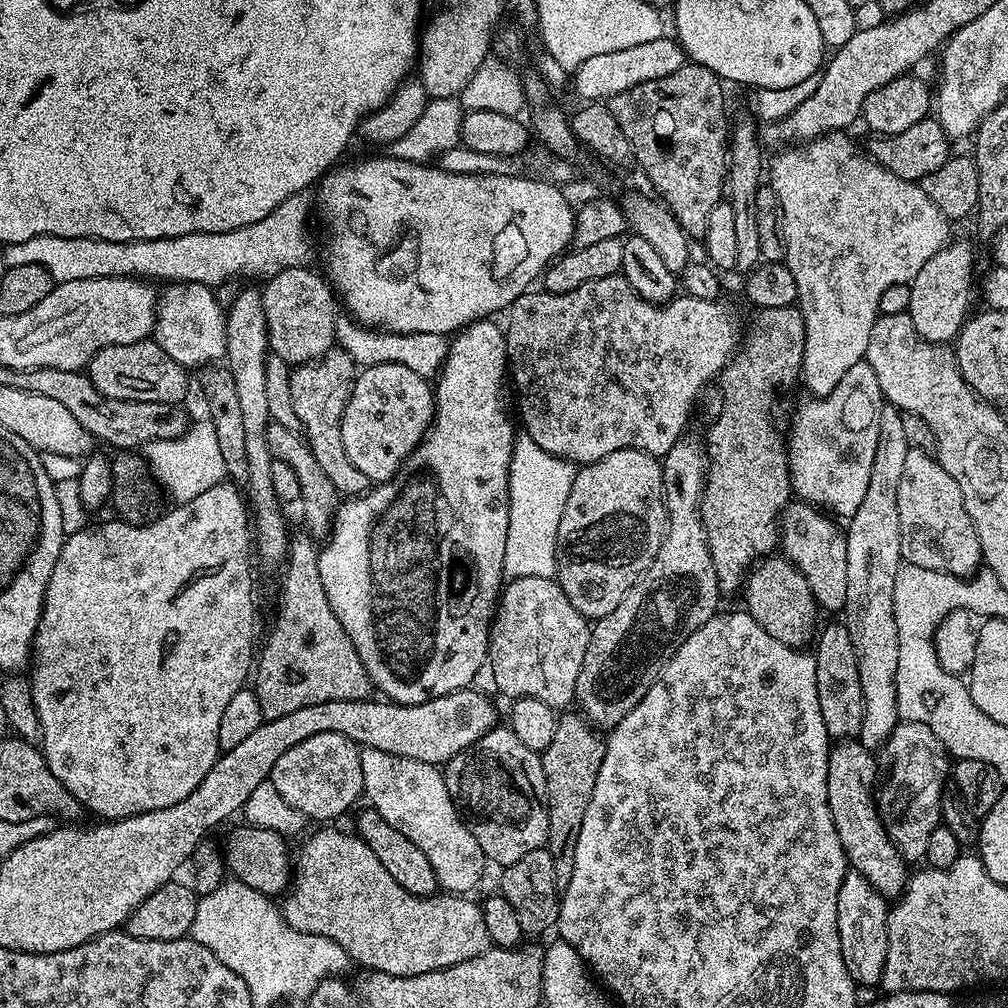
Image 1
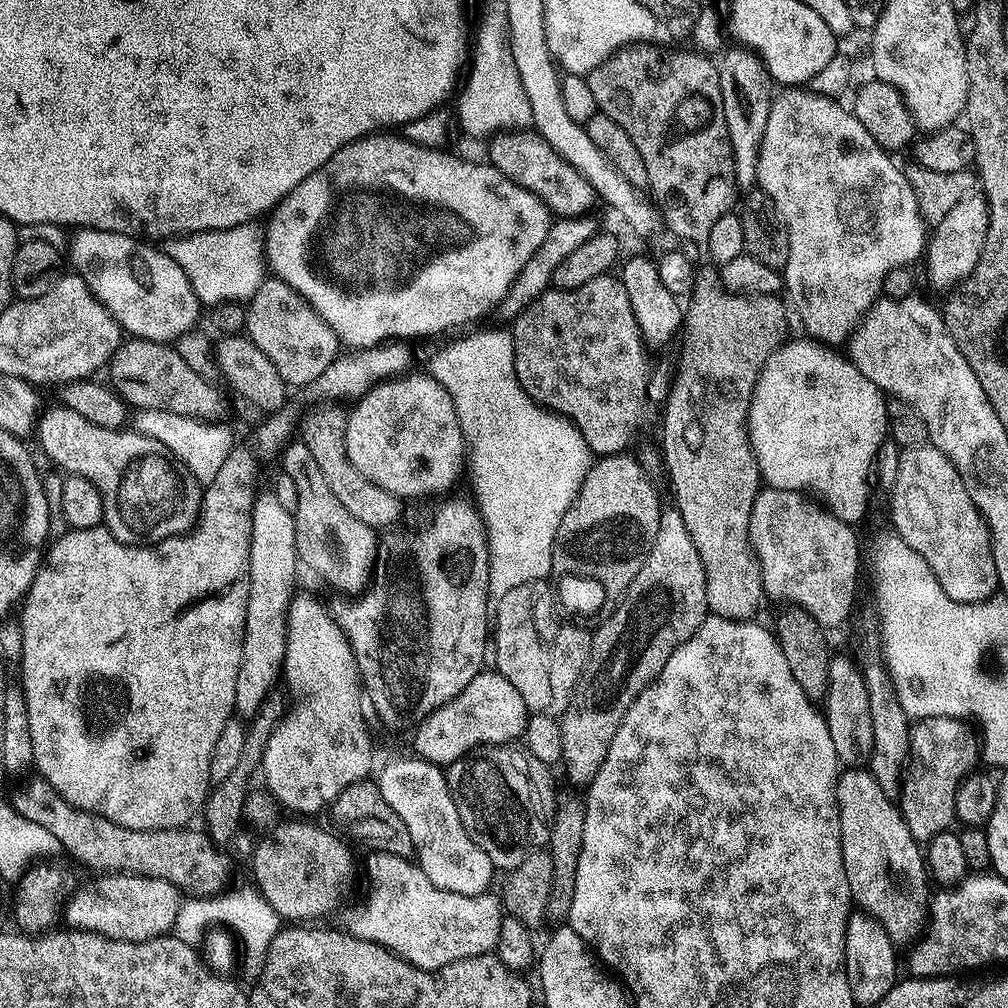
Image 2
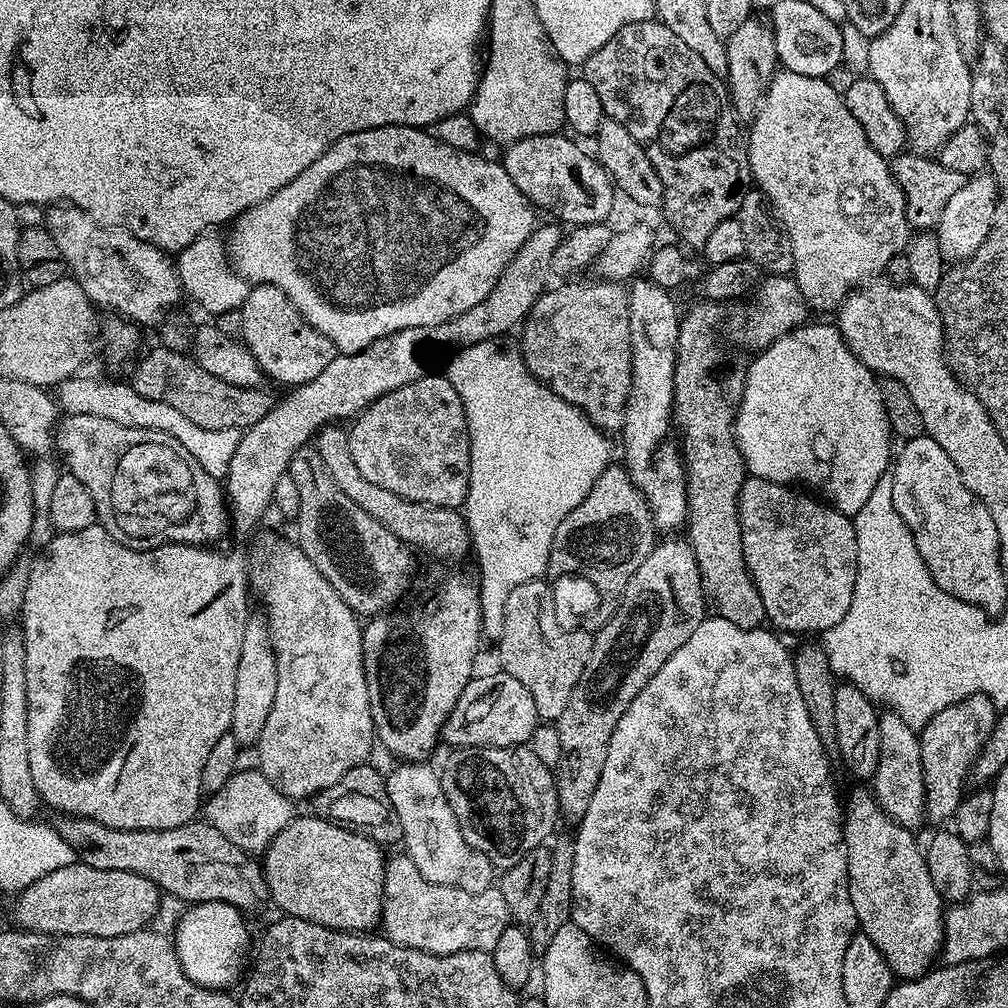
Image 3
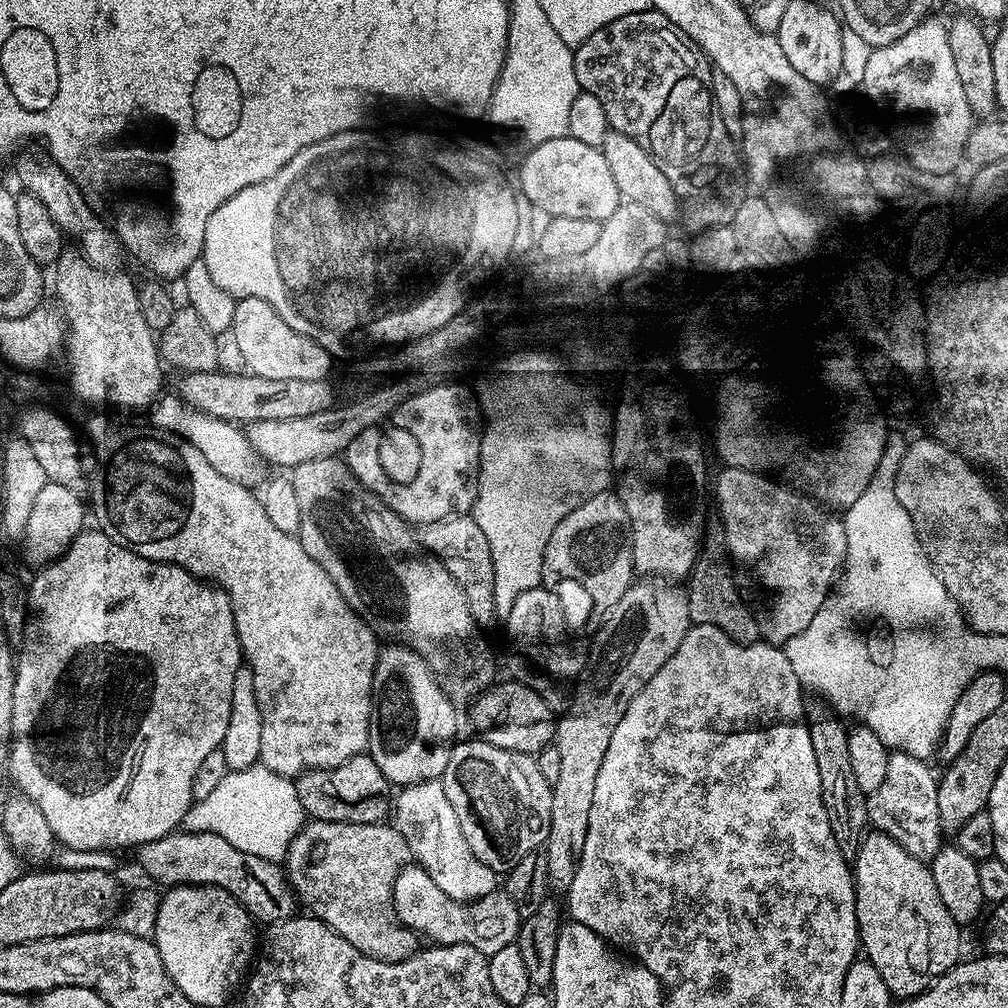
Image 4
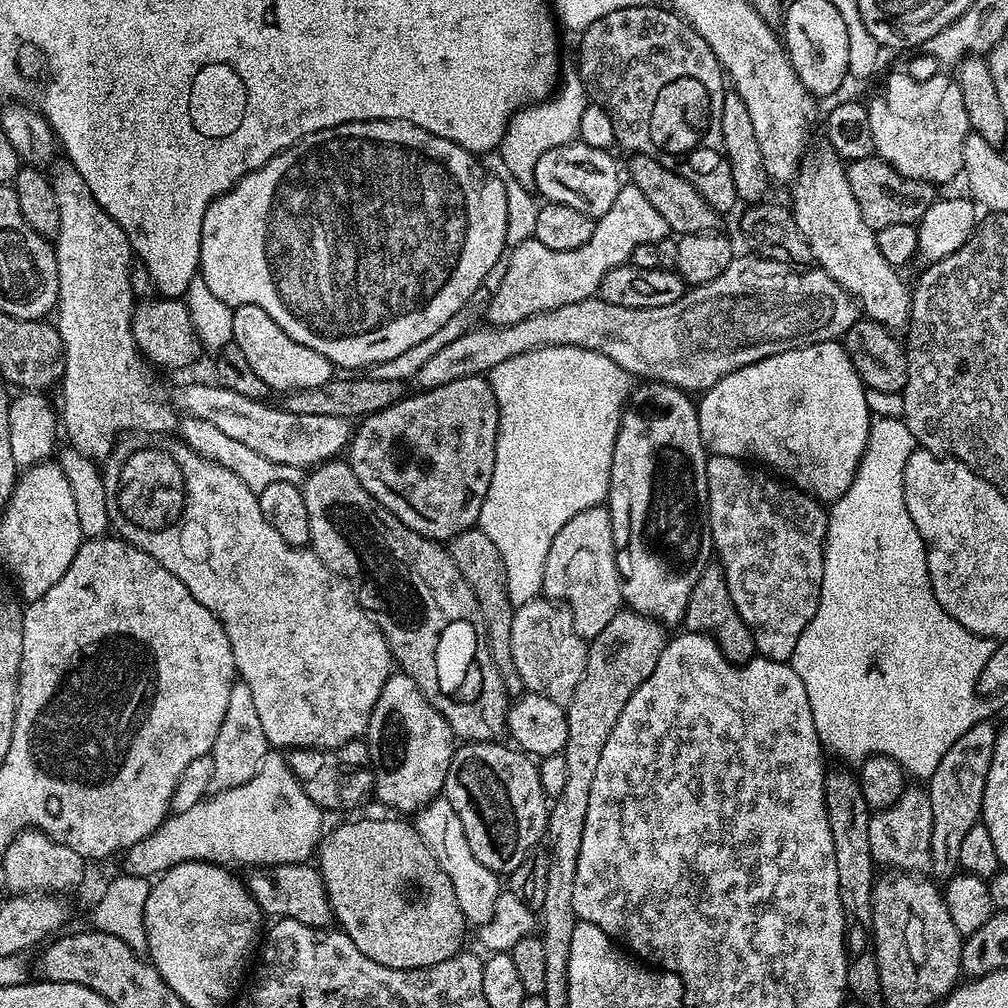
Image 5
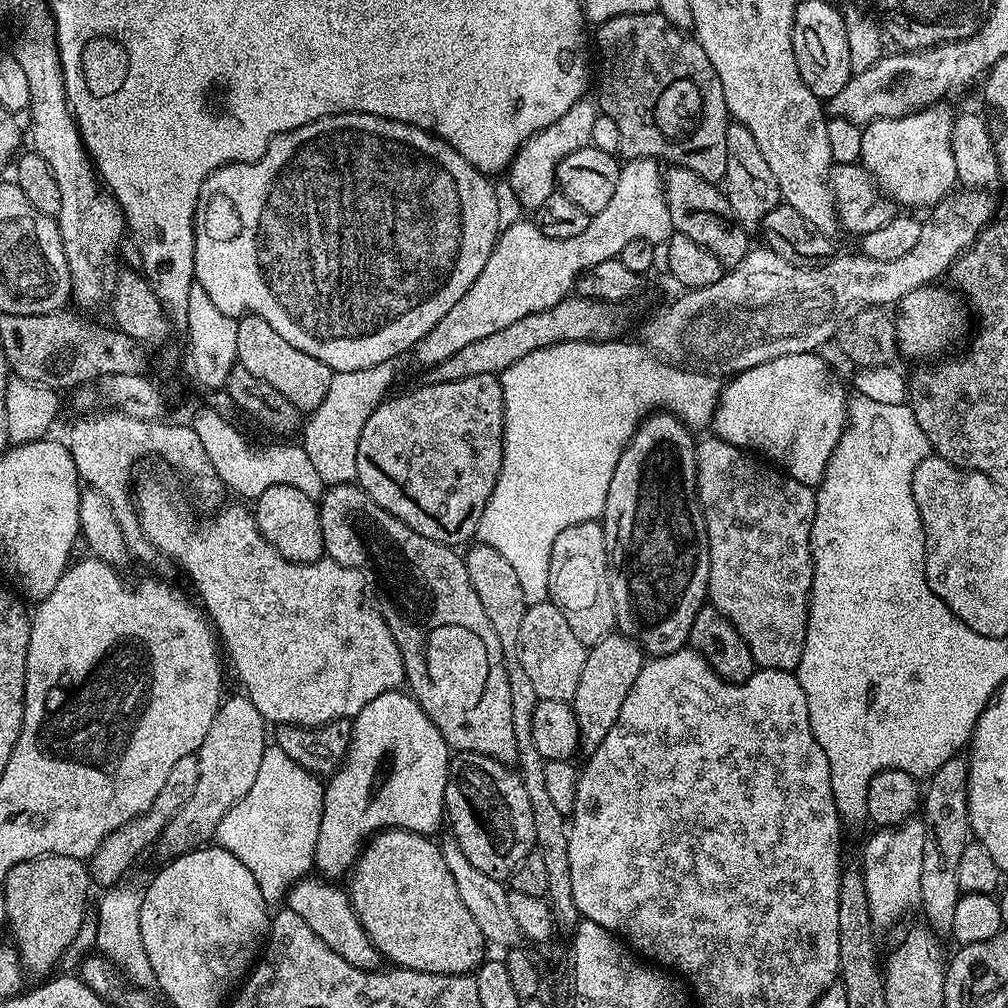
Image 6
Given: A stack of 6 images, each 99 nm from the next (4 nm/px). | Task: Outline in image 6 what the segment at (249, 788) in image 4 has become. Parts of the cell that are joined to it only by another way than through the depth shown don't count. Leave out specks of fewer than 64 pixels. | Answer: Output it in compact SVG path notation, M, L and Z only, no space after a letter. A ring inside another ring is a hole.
M265 747L254 786L250 786L246 798L230 806L226 818L218 822L215 843L230 850L230 854L234 854L234 858L254 874L254 882L258 882L258 890L262 890L262 898L268 905L283 905L292 885L313 871L318 826L322 826L324 817L323 805L321 777L298 766L298 762L280 748Z

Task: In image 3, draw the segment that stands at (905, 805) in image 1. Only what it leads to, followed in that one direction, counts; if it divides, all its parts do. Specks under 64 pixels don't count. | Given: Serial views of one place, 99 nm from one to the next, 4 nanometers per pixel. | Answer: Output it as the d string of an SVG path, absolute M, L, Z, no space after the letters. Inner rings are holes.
M970 694L950 706L946 710L938 710L919 729L920 753L922 754L922 774L924 775L924 815L936 826L951 821L958 810L961 796L965 795L964 780L969 779L972 763L978 754L992 727L996 725L998 709L993 700L986 694Z

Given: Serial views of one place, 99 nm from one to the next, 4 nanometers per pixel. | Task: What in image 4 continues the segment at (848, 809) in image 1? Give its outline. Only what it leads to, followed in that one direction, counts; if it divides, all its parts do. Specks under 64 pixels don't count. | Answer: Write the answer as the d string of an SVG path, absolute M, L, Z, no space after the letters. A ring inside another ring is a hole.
M872 830L865 835L864 841L860 843L860 849L856 851L854 857L854 883L856 886L856 925L860 931L859 947L862 949L863 955L874 966L874 970L878 970L878 975L882 977L882 982L886 982L886 990L890 990L893 998L907 1000L910 996L922 994L942 974L946 974L953 966L960 963L962 959L962 953L960 953L961 925L956 924L954 918L950 918L950 910L946 910L945 904L942 903L942 898L938 898L938 886L934 886L931 867L925 861L914 858L914 854L906 854L906 850L902 850L902 846L898 846L898 842L894 842L894 838Z

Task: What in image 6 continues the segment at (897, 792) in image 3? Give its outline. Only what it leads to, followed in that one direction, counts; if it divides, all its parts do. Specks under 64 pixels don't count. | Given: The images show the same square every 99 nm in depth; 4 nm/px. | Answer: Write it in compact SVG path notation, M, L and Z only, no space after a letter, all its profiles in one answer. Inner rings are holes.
M913 818L897 828L881 828L864 844L864 881L866 902L870 902L870 918L877 929L896 924L908 911L920 903L922 882L922 850L926 846L926 826L923 819Z

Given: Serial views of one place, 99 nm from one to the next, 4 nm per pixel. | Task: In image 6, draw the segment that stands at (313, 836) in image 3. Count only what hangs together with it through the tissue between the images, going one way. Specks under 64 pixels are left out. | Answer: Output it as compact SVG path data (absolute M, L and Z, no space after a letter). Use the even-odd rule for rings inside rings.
M404 827L386 828L376 833L351 869L349 884L346 884L348 899L370 942L374 942L385 961L392 960L388 962L430 974L472 974L486 959L486 941L482 930L478 930L478 922L474 922L458 895L458 885L446 866L443 847L432 839L431 835L408 832Z

